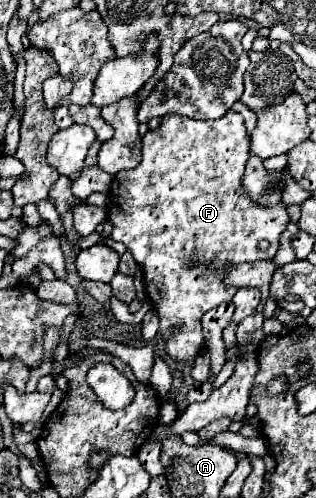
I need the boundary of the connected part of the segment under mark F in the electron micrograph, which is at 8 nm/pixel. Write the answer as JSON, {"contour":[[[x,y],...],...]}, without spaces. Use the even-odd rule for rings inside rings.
{"contour":[[[228,111],[216,121],[196,121],[182,115],[166,115],[162,117],[160,129],[148,131],[142,137],[142,163],[136,169],[116,173],[110,187],[110,199],[106,203],[108,221],[112,223],[110,237],[124,243],[142,269],[148,299],[160,317],[160,333],[166,355],[174,361],[188,363],[188,367],[192,367],[196,355],[206,349],[202,315],[222,301],[232,301],[234,293],[238,291],[236,287],[226,287],[220,275],[204,271],[204,263],[220,267],[220,263],[236,265],[272,259],[278,249],[278,239],[290,223],[284,203],[260,209],[260,205],[254,203],[242,189],[248,145],[250,137],[246,133],[244,119],[240,119],[240,115],[234,111]],[[262,239],[270,243],[266,251],[258,249]]]}

